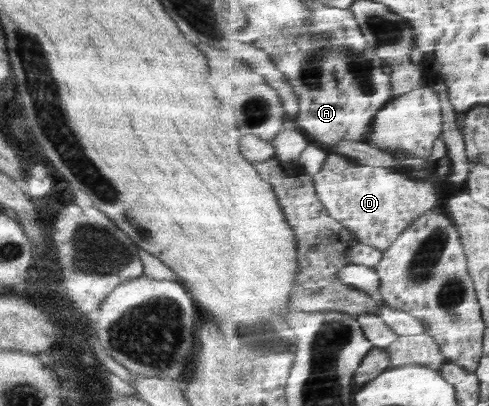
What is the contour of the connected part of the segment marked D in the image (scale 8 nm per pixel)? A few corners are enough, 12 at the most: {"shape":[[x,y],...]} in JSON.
{"shape":[[330,152],[325,208],[362,243],[389,250],[442,185]]}

